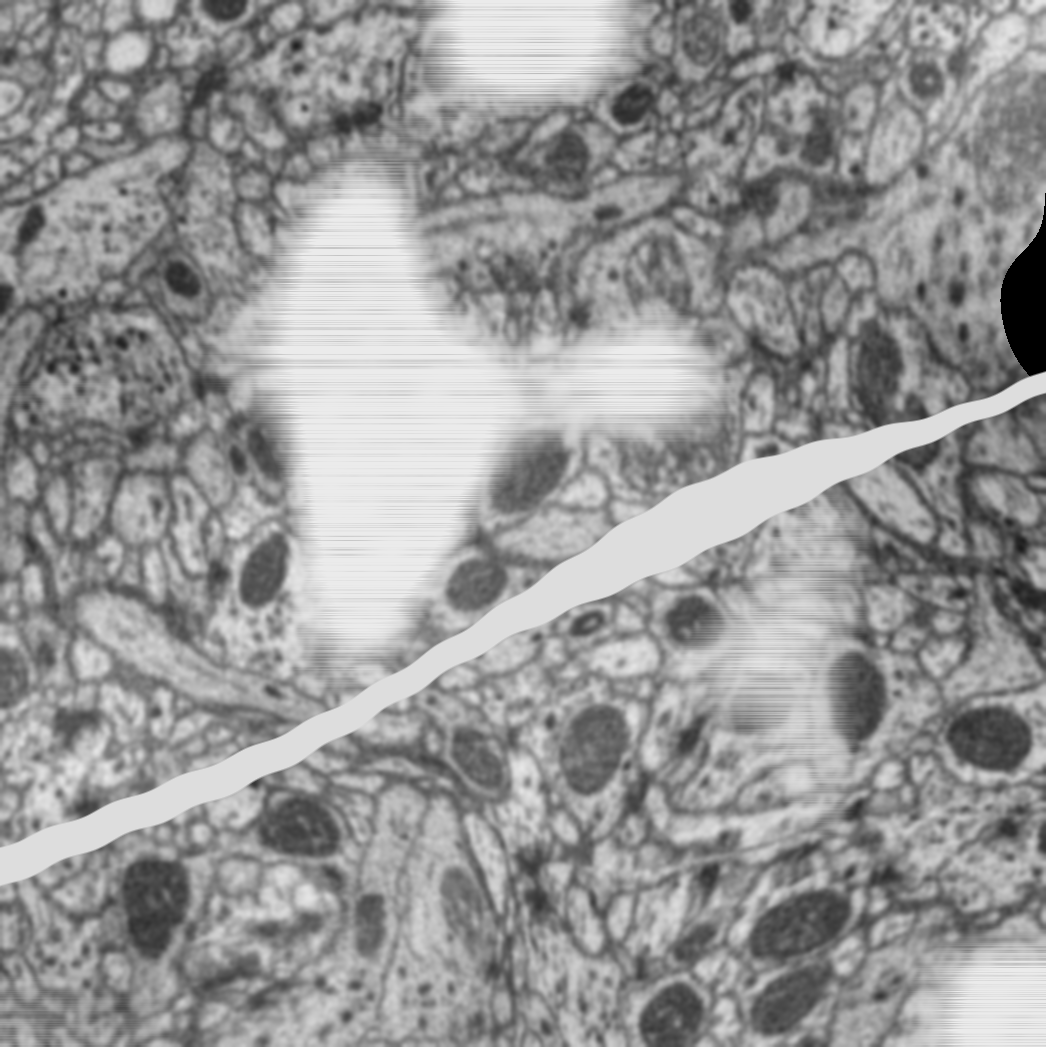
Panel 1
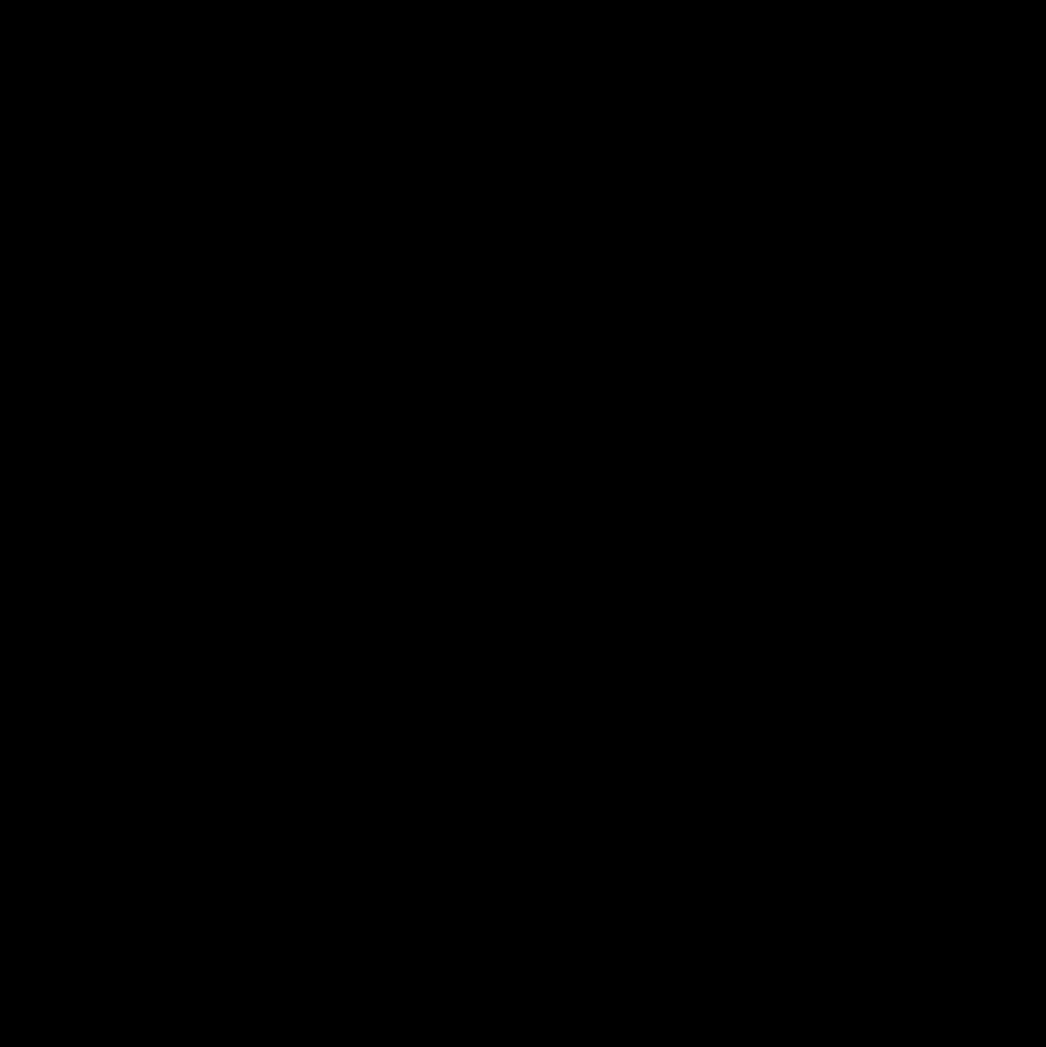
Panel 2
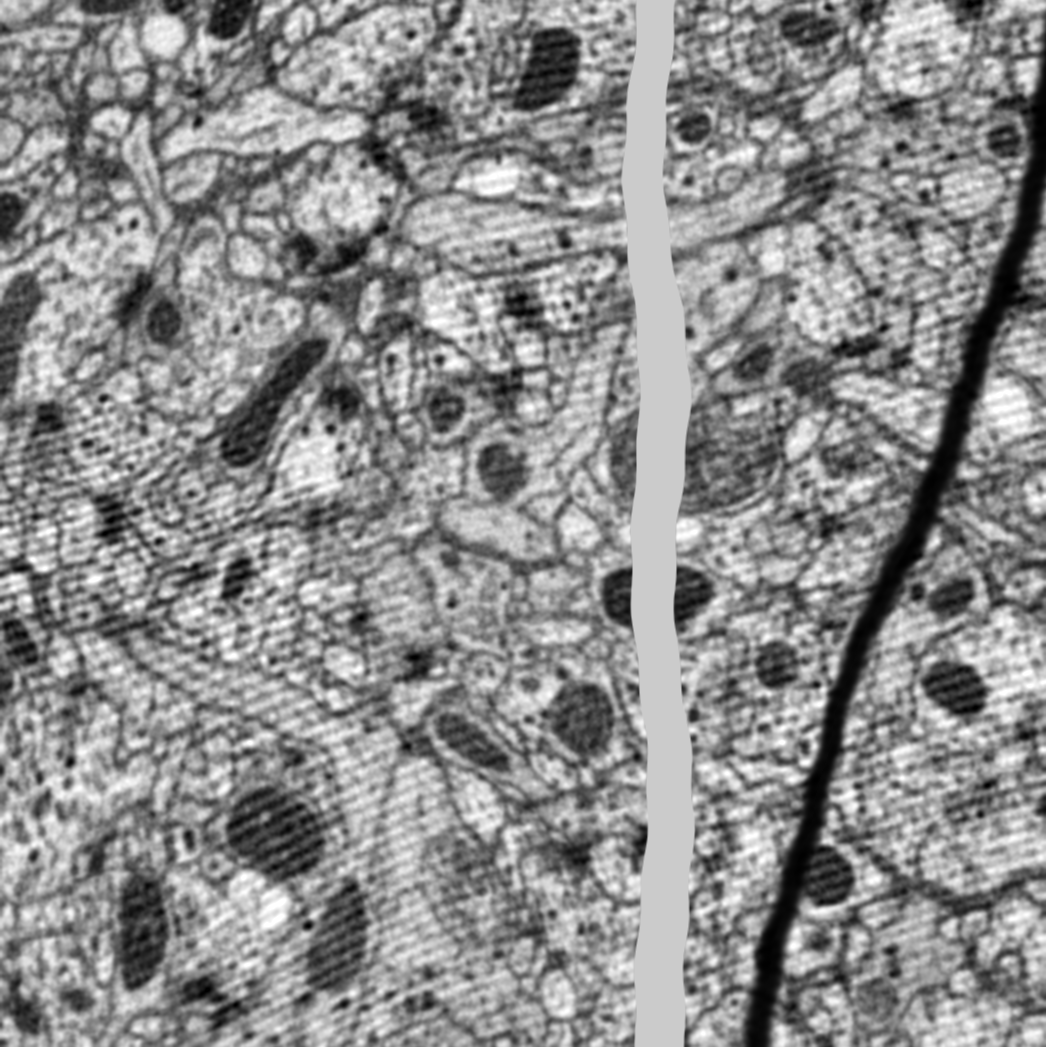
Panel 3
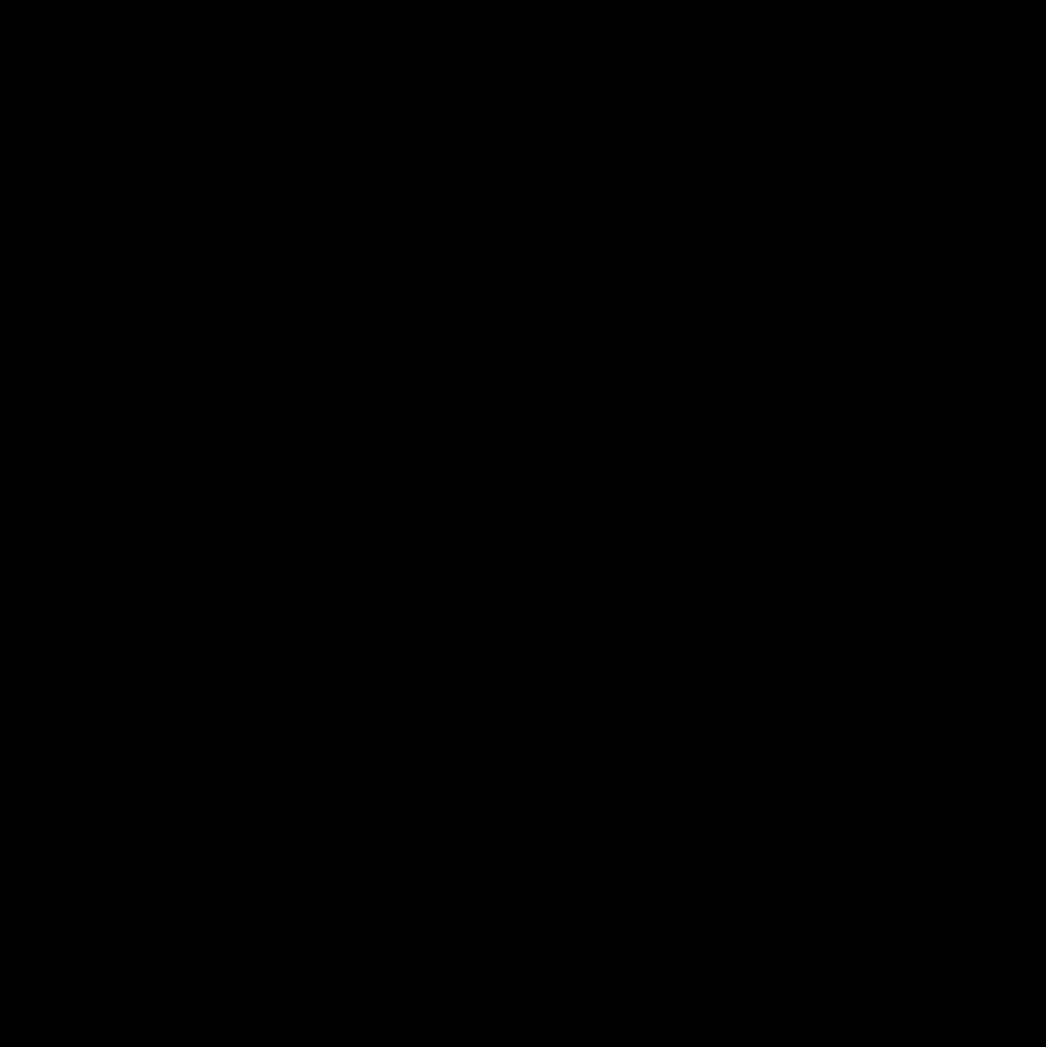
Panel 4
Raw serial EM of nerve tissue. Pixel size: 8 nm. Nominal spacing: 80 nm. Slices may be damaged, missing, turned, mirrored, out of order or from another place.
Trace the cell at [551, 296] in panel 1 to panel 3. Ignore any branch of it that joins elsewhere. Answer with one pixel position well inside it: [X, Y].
[529, 349]

